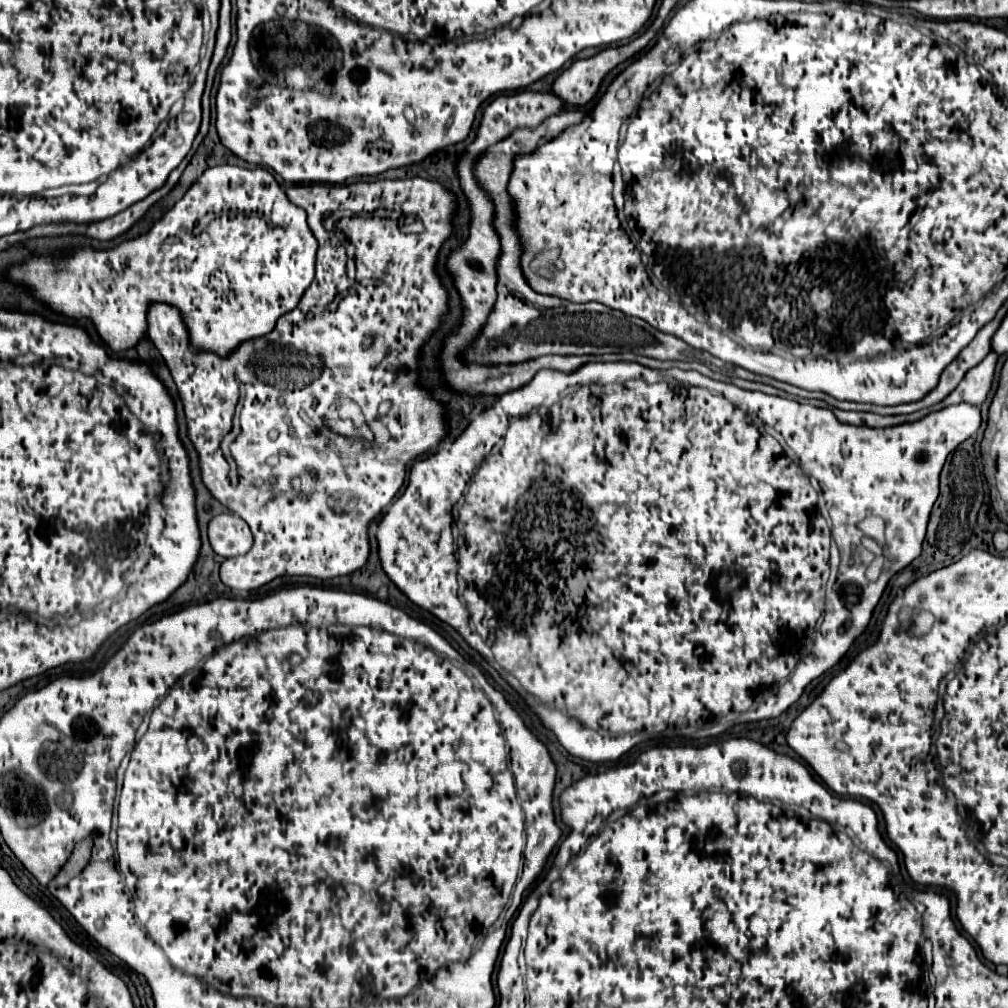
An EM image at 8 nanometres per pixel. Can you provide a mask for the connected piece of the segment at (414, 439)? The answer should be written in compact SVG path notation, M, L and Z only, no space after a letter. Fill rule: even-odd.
M412 177L412 179L384 179L384 181L374 181L374 183L366 183L366 181L358 181L352 185L328 185L328 183L318 183L318 185L292 185L286 189L288 199L302 207L308 213L308 225L312 229L312 233L318 237L318 257L316 257L316 277L314 283L306 289L298 309L300 315L296 315L296 309L282 315L274 327L274 331L270 331L264 337L252 339L252 341L244 341L240 343L232 353L228 353L226 357L220 357L212 351L194 351L190 345L190 333L188 327L182 321L182 313L168 305L168 303L156 303L152 301L148 307L148 337L154 341L154 345L158 347L158 351L162 353L162 357L166 359L166 365L170 367L170 373L178 385L178 393L180 399L184 403L184 413L186 413L186 421L188 421L188 435L194 443L194 447L198 449L200 455L200 467L202 467L202 481L204 485L210 489L210 493L224 505L228 507L232 513L222 513L216 515L210 523L208 523L208 539L212 549L218 555L224 557L238 557L238 559L226 559L220 567L220 579L224 585L228 585L230 589L238 589L238 591L250 591L250 589L258 589L264 583L282 577L282 575L312 575L316 579L334 579L334 577L342 577L342 575L350 575L358 569L362 569L368 563L370 557L370 537L368 537L368 527L372 523L374 517L378 517L384 509L384 505L388 505L392 501L392 497L400 491L402 483L404 483L404 475L406 475L406 467L410 467L420 455L428 453L430 449L438 447L450 433L448 427L448 409L442 401L434 399L432 392L423 388L418 384L418 362L420 361L420 349L425 342L432 337L434 331L442 325L444 317L450 313L450 295L436 271L436 261L438 261L438 253L440 253L440 245L444 245L444 241L450 239L452 235L452 217L458 209L458 201L456 195L448 189L444 189L438 181L426 181L422 177ZM334 211L350 211L352 215L342 217L336 221L336 229L330 231L324 227L322 219ZM338 233L342 233L346 237L348 243L352 243L356 247L356 259L358 259L358 277L360 277L360 285L352 283L346 277L346 249L344 243L340 241ZM364 335L372 335L374 343L368 351L362 349L362 339ZM334 397L351 397L351 399L365 400L360 401L362 404L371 404L376 402L377 405L382 400L390 400L392 407L388 415L382 421L384 425L388 425L390 438L386 441L386 445L378 445L372 447L374 441L362 443L362 441L350 441L346 437L340 437L336 433L332 433L324 421L322 421L322 408L325 408L324 401L334 401Z

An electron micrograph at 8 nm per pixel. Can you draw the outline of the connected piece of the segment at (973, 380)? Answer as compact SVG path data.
M990 351L976 367L972 367L960 381L960 389L956 387L944 401L932 405L932 411L940 411L948 405L956 405L958 401L972 401L972 403L984 403L992 383L994 383L994 373L996 373L996 363L998 363L998 353Z

